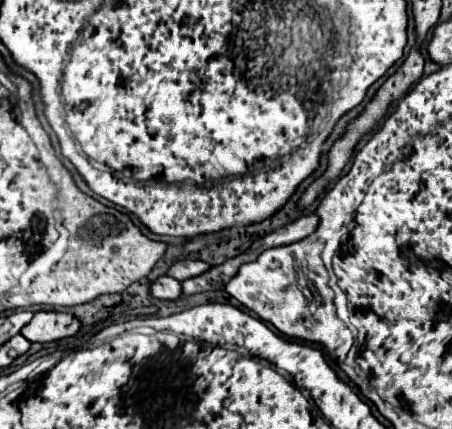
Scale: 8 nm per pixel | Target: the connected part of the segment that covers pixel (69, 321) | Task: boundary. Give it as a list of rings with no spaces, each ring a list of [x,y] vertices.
[[[37,312],[33,320],[21,330],[29,342],[53,342],[67,336],[75,336],[79,320],[61,312]]]

